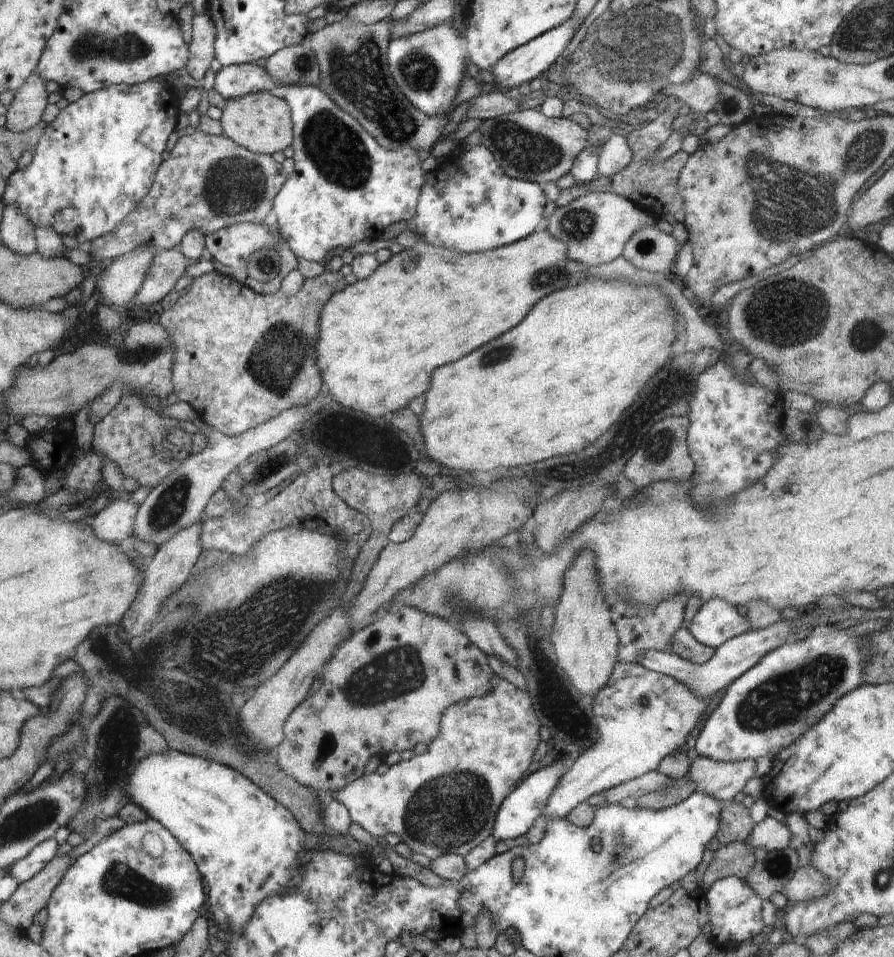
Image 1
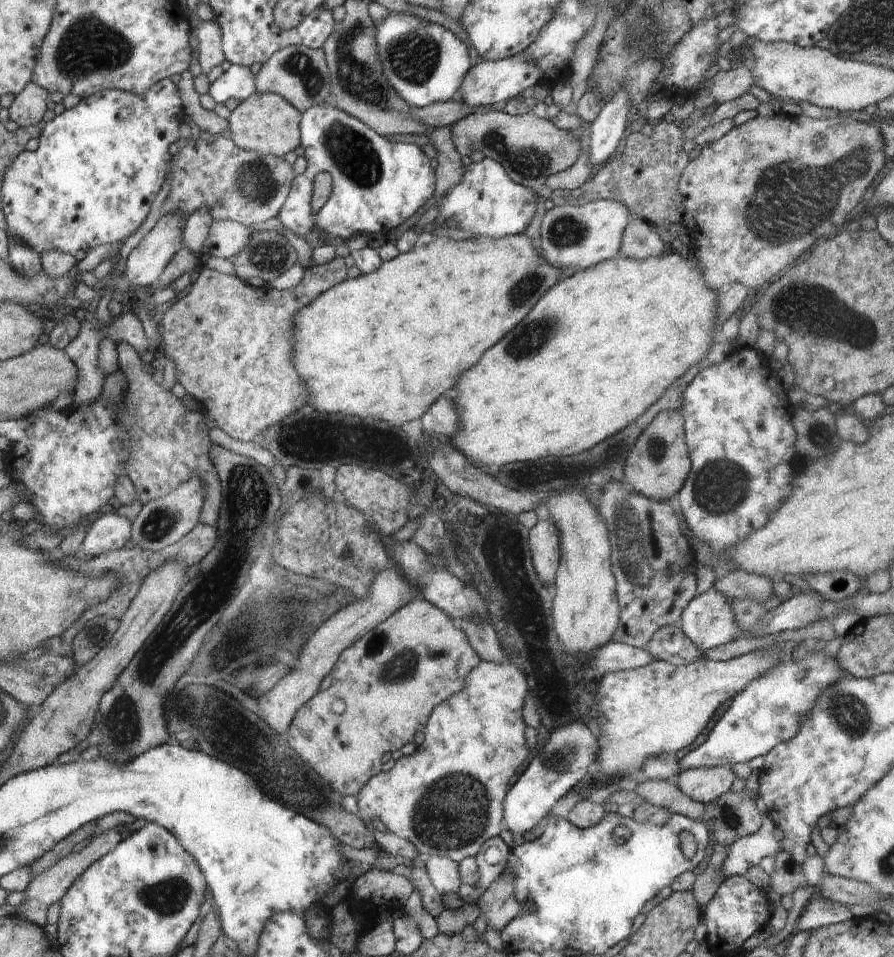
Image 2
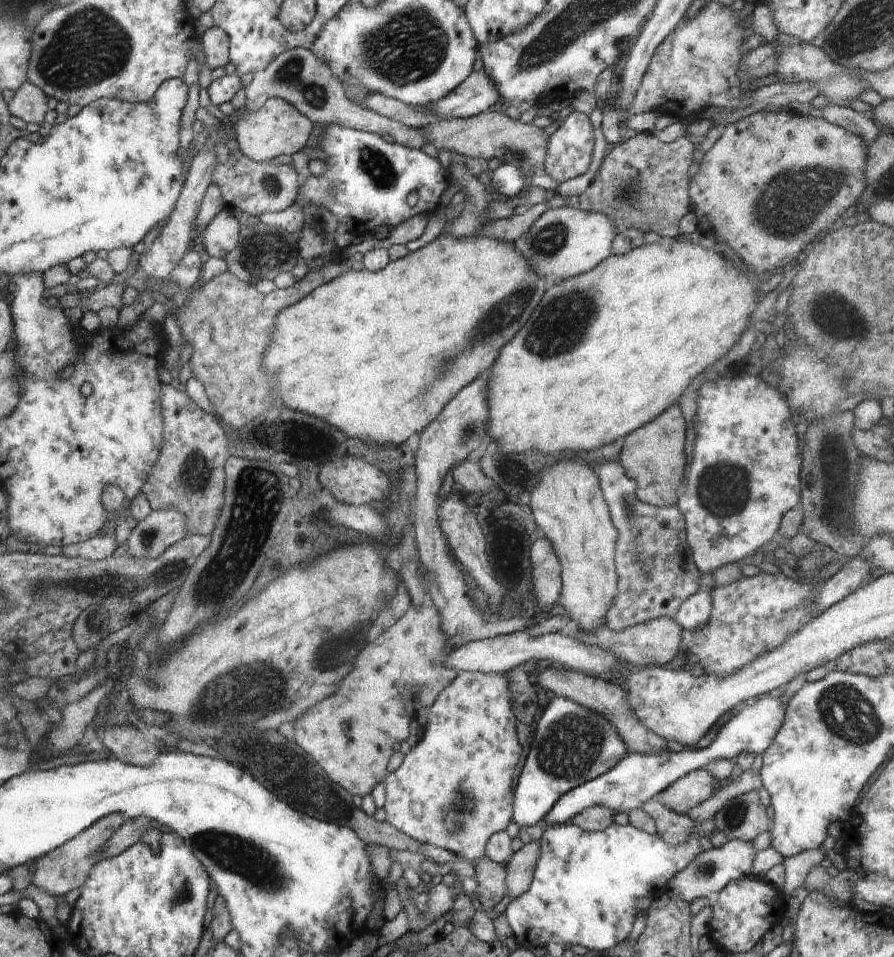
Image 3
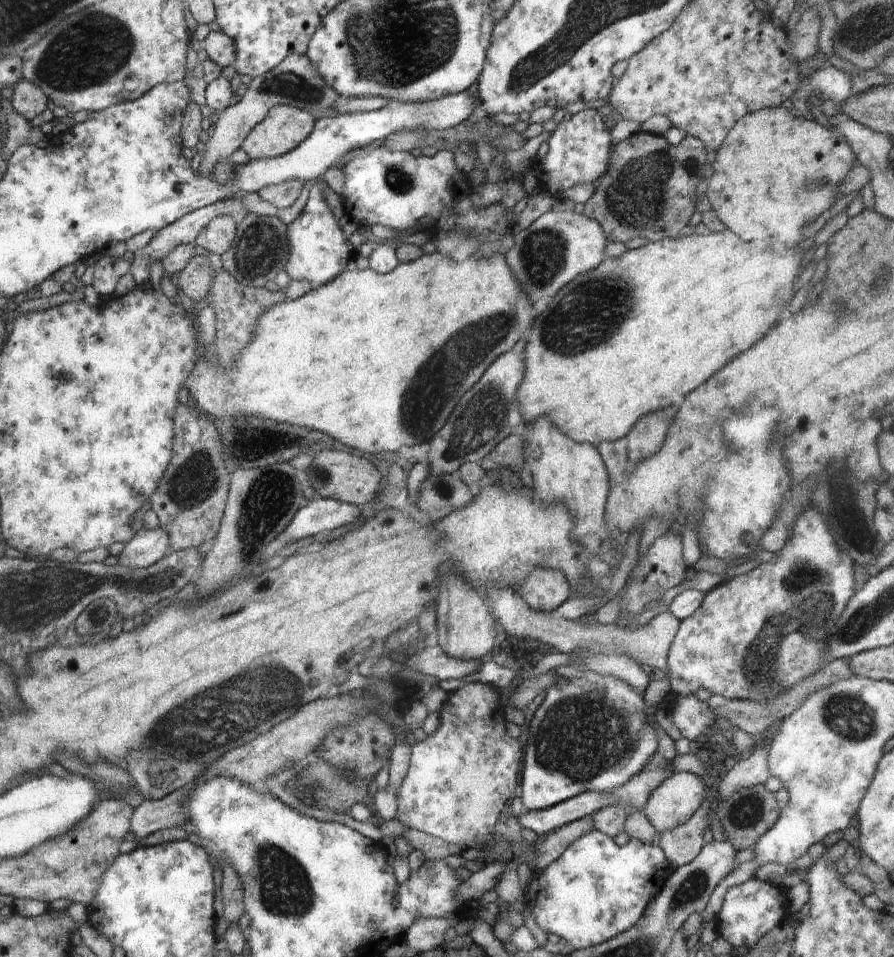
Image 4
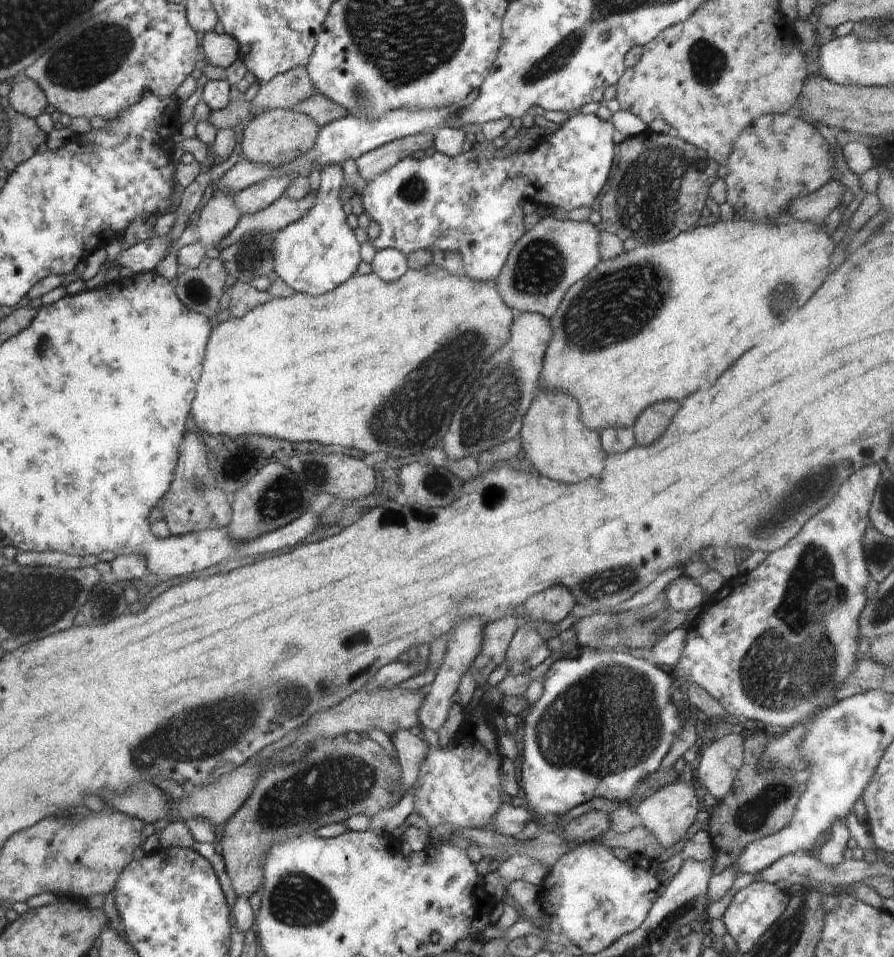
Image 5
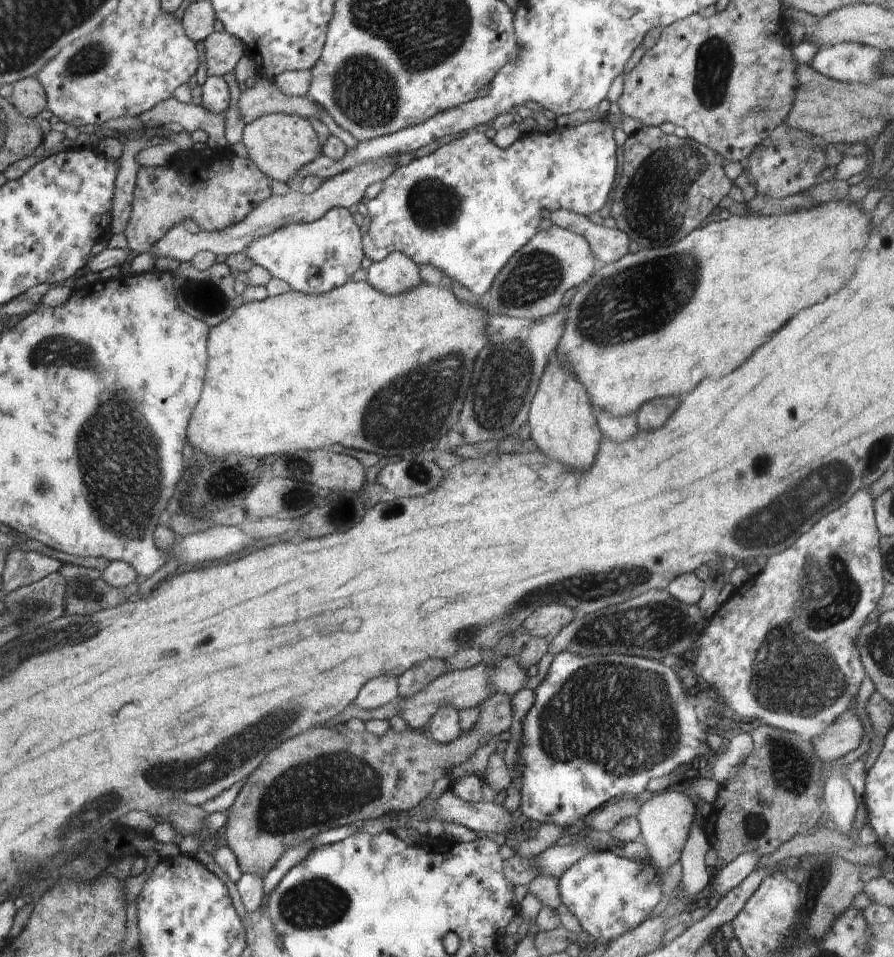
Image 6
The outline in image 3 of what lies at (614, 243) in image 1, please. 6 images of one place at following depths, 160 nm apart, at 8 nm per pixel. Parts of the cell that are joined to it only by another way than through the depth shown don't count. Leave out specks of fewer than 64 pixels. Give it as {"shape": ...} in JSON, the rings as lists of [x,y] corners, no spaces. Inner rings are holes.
{"shape":[[[567,206],[547,209],[513,246],[525,256],[538,276],[554,284],[552,278],[560,282],[598,266],[611,254],[615,236],[613,224],[605,214],[586,213],[582,209]]]}

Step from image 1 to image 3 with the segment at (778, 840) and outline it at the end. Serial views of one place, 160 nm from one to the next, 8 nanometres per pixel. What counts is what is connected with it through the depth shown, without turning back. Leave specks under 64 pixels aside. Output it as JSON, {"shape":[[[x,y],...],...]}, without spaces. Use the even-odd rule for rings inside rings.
{"shape":[[[740,839],[727,840],[720,848],[712,847],[700,851],[680,872],[677,872],[667,884],[666,895],[684,899],[688,904],[702,898],[712,899],[731,880],[751,876],[752,863],[755,857],[752,842]]]}

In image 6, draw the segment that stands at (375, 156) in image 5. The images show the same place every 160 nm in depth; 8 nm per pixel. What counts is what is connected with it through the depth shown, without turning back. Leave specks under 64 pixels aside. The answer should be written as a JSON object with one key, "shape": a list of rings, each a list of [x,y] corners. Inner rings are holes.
{"shape":[[[388,156],[376,162],[362,162],[352,166],[350,170],[344,170],[336,176],[324,179],[321,187],[312,193],[301,193],[293,189],[290,192],[282,195],[271,195],[269,199],[264,200],[257,208],[242,220],[241,223],[236,223],[222,231],[204,231],[194,232],[193,230],[186,229],[184,224],[178,224],[166,236],[162,236],[162,240],[153,248],[152,254],[154,258],[176,258],[180,263],[187,265],[198,252],[208,251],[212,252],[215,256],[231,256],[234,254],[242,253],[248,248],[248,244],[254,238],[266,236],[270,232],[274,232],[276,228],[282,228],[286,224],[294,223],[310,223],[319,220],[332,208],[350,208],[353,204],[359,204],[362,198],[365,197],[365,190],[370,185],[384,181],[388,176],[391,176],[398,166],[398,156]]]}

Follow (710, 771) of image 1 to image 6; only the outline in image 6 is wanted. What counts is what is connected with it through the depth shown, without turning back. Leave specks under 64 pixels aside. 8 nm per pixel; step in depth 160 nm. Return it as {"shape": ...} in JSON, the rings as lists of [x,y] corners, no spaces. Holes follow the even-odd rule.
{"shape":[[[675,791],[651,794],[649,800],[643,799],[636,818],[641,829],[641,840],[647,847],[650,863],[660,872],[667,872],[681,858],[690,828],[693,827],[697,806],[685,794]]]}

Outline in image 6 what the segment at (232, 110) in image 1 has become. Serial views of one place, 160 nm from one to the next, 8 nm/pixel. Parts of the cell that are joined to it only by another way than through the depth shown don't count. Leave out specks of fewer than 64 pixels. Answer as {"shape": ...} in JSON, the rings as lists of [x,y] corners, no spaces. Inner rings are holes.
{"shape":[[[281,113],[266,114],[250,124],[245,124],[242,142],[249,160],[258,166],[266,177],[290,184],[306,164],[313,163],[320,156],[320,144],[316,132],[304,117]]]}

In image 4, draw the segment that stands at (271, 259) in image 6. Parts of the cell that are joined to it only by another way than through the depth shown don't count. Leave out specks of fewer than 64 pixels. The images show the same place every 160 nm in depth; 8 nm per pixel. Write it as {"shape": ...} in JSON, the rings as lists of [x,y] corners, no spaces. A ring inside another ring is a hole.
{"shape":[[[314,182],[304,210],[287,227],[290,256],[285,270],[292,280],[308,280],[312,288],[316,288],[332,283],[342,274],[350,260],[350,246],[338,226],[338,220],[332,216],[320,183]]]}

